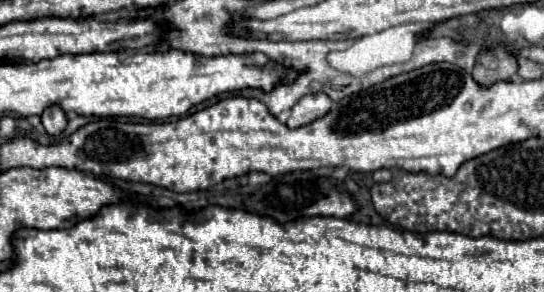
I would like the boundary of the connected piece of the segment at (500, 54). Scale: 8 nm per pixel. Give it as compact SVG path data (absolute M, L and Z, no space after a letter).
M497 45L495 49L479 55L473 67L473 77L481 85L491 85L495 81L511 79L511 75L517 73L517 67L517 57L503 45Z

